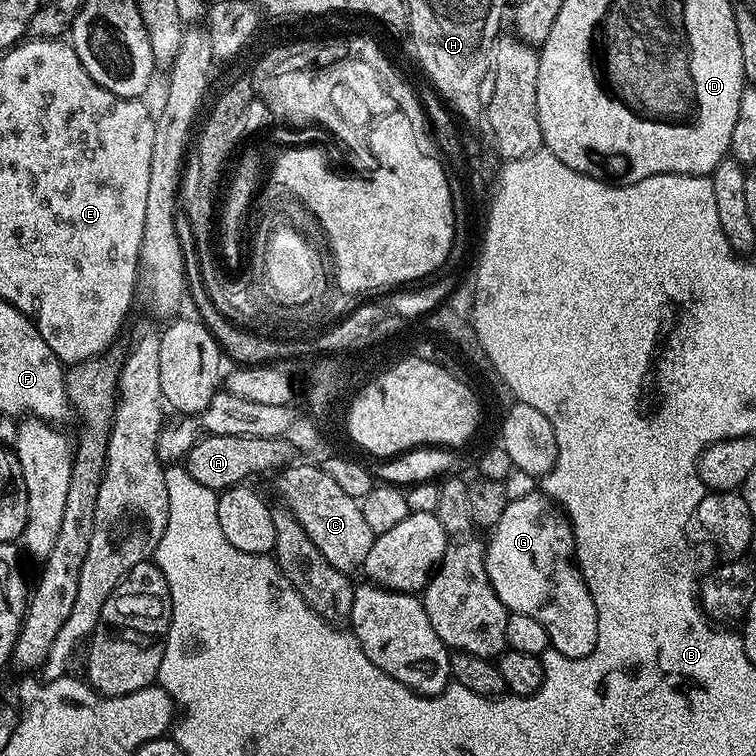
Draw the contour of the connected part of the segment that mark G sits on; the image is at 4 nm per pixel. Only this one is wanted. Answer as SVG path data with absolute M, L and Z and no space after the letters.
M540 490L528 492L517 500L516 497L509 499L491 536L492 541L487 541L484 554L486 574L490 578L490 586L494 586L494 594L498 594L509 613L530 614L530 618L536 619L542 630L546 630L549 645L555 651L566 654L566 658L581 660L590 655L598 642L598 610L576 567L576 539L572 536L572 524L561 512L560 505Z

